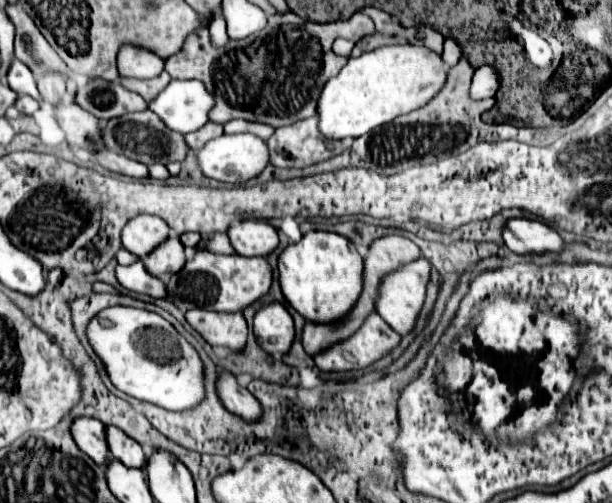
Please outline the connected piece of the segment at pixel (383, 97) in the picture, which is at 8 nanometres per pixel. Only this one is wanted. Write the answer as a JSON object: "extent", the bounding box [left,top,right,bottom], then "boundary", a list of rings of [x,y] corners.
{"extent":[317,46,447,140],"boundary":[[[381,46],[377,50],[365,52],[359,58],[349,58],[349,62],[341,68],[341,72],[323,86],[319,102],[317,102],[317,118],[319,130],[329,140],[343,140],[343,138],[359,138],[369,130],[391,122],[393,118],[407,114],[409,110],[417,110],[425,106],[445,84],[447,66],[443,64],[441,56],[433,50],[423,46]]]}

